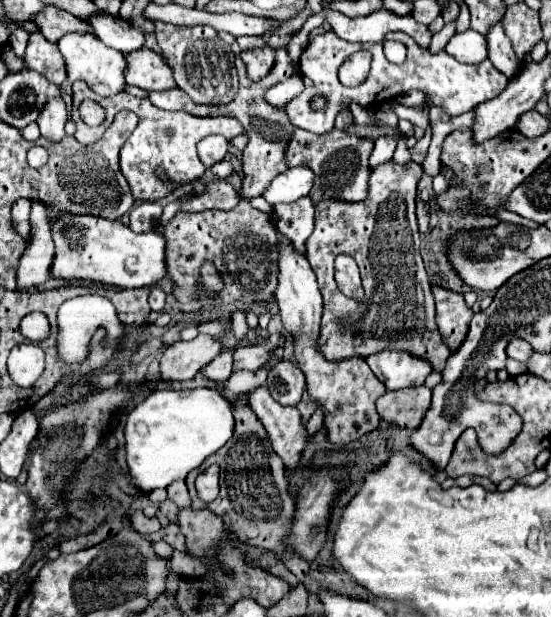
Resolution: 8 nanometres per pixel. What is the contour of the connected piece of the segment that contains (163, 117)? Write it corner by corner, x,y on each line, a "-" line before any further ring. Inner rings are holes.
74,83
72,85
72,113
70,113
70,119
76,123
76,133
74,133
74,139
80,141
82,145
90,145
90,143
96,143
104,131
112,125
116,113
128,109
132,113
138,115
138,129
134,129
134,133
128,137
126,145
122,147
122,153
120,153
120,167
122,167
122,173
124,177
128,179
130,183
130,189
132,189
132,195
138,199
138,201
158,201
162,199
164,195
168,195
172,189
170,185
166,185
164,181
160,181
156,175
154,175
154,169
156,167
162,167
166,169
166,175
172,183
188,183
188,181
194,181
194,179
200,179
204,175
204,163
198,159
198,153
196,153
196,143
200,139
204,139
206,135
210,133
218,133
218,135
224,135
226,139
234,139
236,135
242,135
244,133
244,127
234,119
234,117
214,117
214,119
198,119
194,115
188,115
184,111
162,111
158,107
154,107
150,101
144,101
144,99
136,99
128,93
122,93
122,95
114,95
114,97
98,97
94,91
90,91
90,87
86,87
84,83
-
82,99
94,99
98,101
104,109
106,109
106,121
92,129
88,127
86,123
82,123
82,119
78,117
78,103

